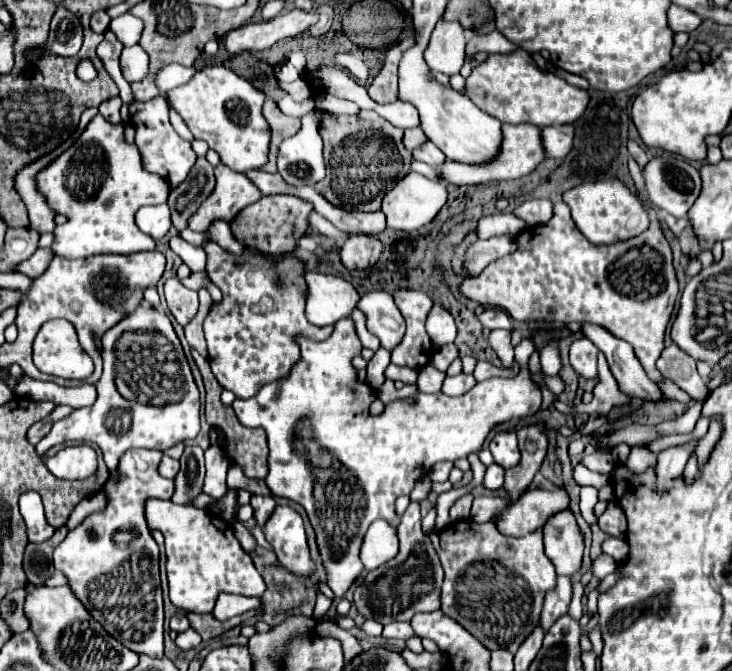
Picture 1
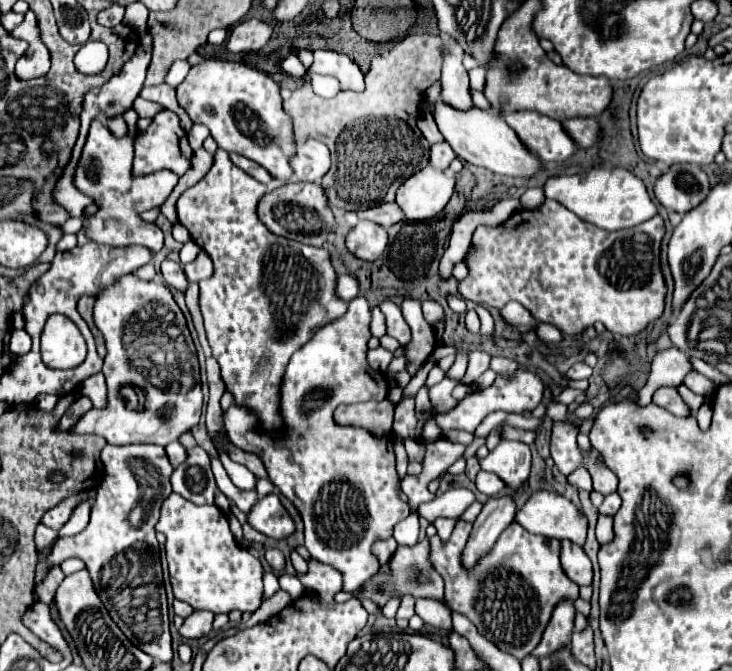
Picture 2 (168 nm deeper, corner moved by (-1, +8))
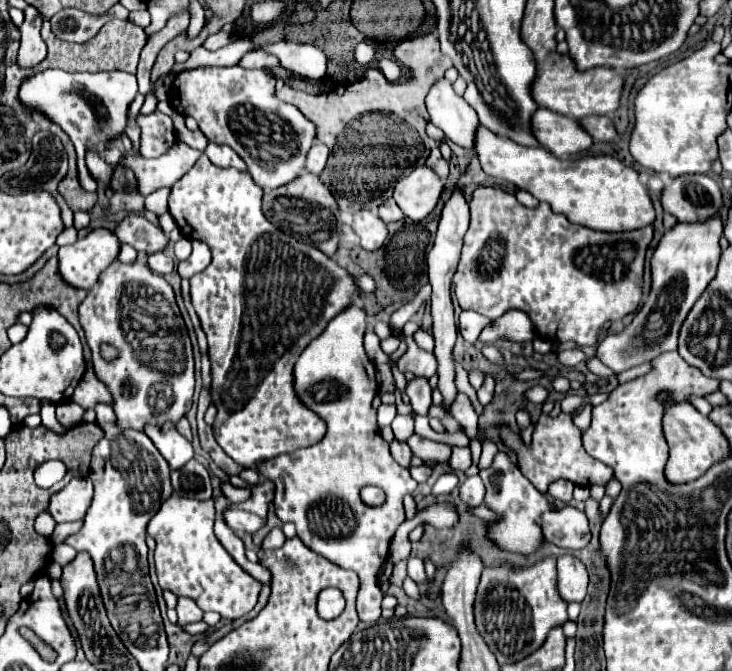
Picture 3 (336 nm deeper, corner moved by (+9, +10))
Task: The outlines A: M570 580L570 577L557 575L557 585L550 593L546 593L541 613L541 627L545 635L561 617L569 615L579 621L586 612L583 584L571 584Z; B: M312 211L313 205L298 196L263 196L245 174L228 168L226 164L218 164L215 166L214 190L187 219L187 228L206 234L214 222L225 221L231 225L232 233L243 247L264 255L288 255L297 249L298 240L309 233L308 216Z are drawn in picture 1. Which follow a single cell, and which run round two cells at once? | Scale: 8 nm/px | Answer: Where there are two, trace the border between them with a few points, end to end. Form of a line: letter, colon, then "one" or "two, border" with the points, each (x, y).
A: two, border (573, 584), (572, 596), (568, 604), (568, 614)
B: two, border (262, 196), (246, 205), (230, 223)

